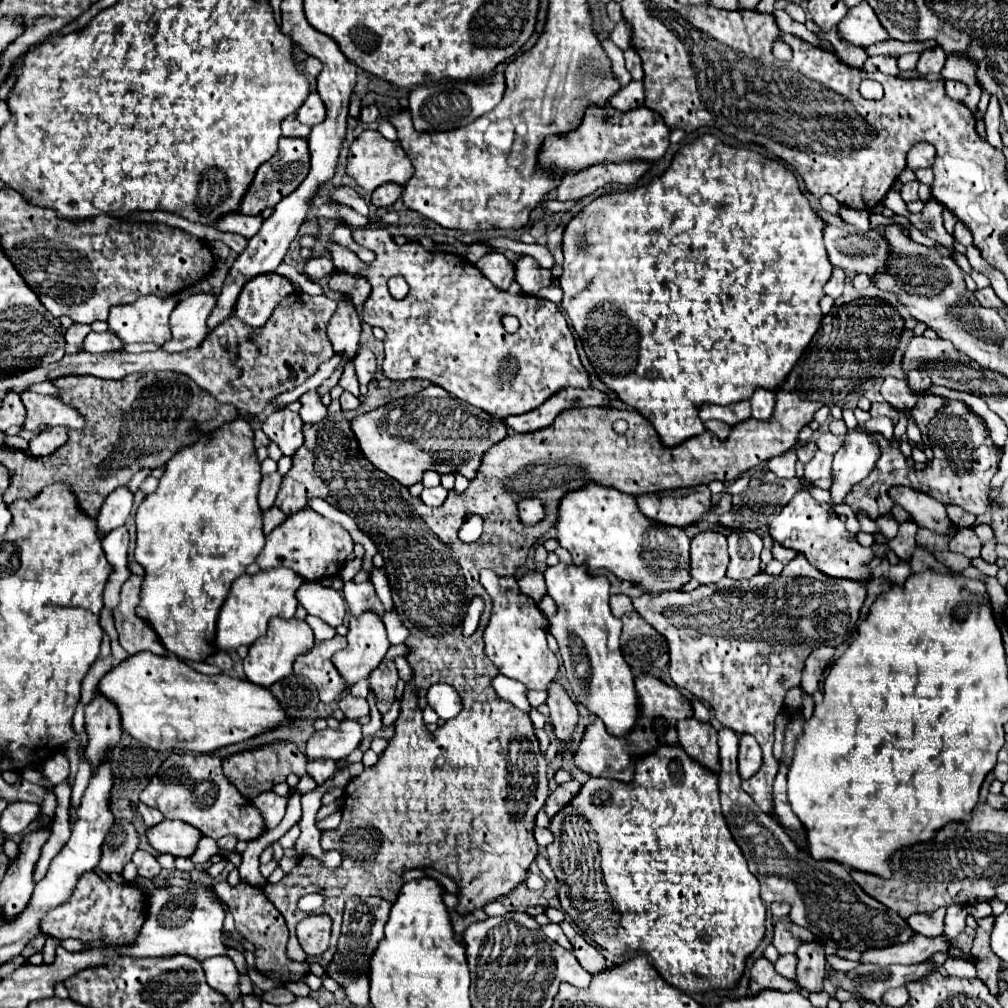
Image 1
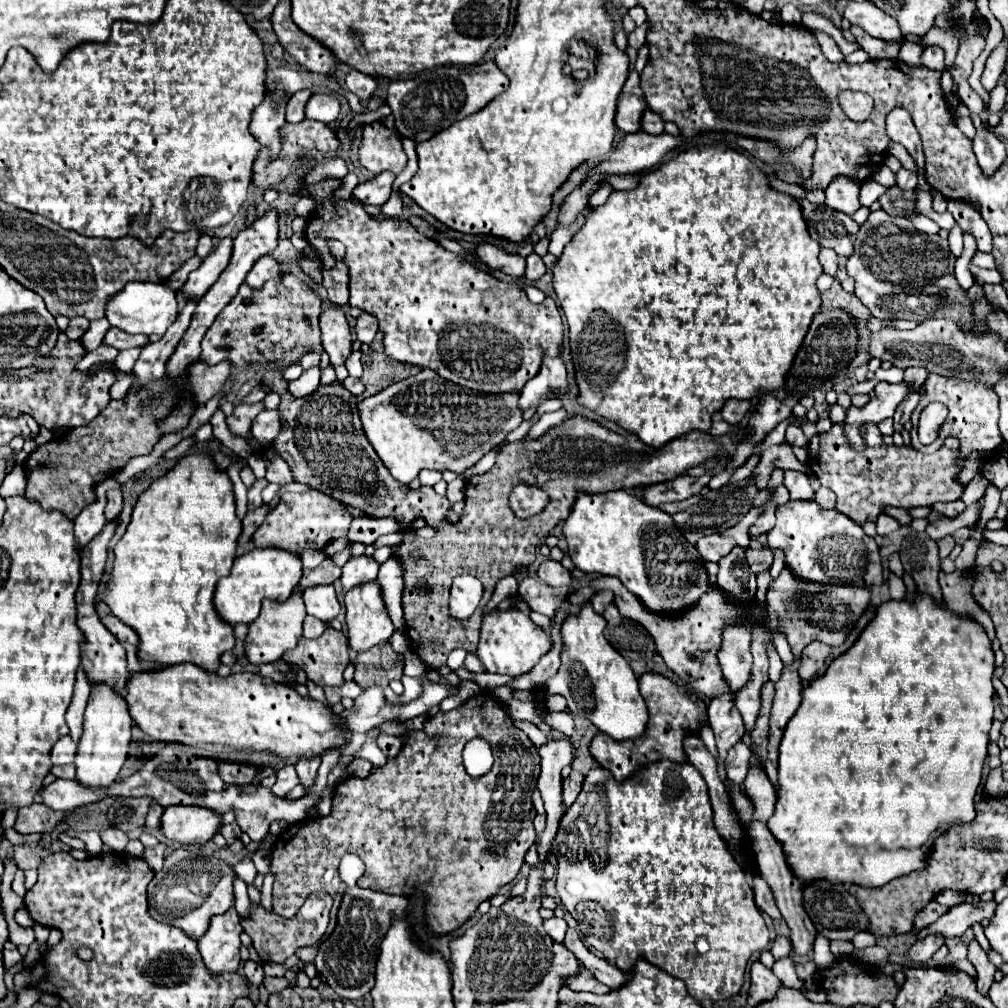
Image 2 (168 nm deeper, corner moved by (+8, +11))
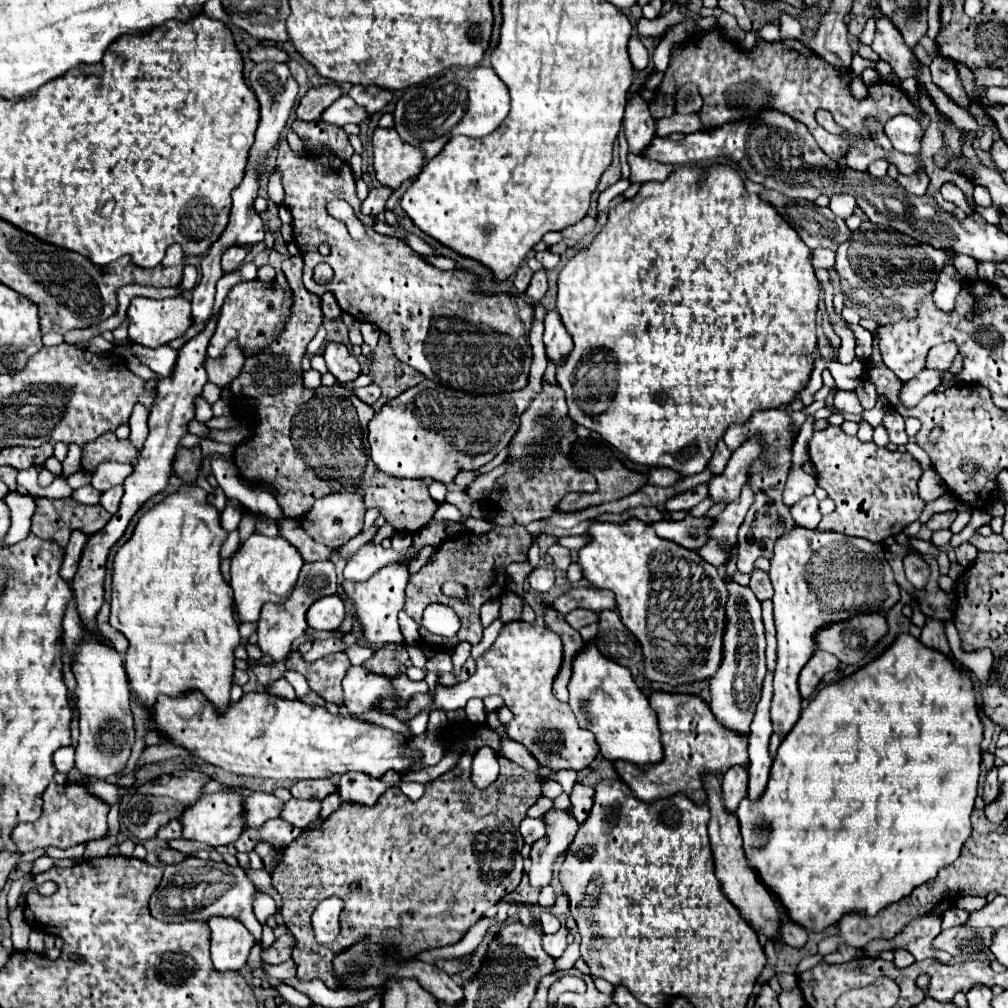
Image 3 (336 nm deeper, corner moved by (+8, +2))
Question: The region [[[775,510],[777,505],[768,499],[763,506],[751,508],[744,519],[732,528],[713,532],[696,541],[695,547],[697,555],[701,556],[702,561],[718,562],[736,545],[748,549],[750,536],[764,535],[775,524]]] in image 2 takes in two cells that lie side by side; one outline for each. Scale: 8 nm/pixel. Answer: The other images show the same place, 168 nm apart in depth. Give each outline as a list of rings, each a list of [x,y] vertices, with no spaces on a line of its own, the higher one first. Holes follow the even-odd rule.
[[[768,499],[763,504],[763,507],[764,511],[761,513],[760,519],[758,519],[758,521],[749,529],[750,536],[767,534],[775,524],[775,510],[777,510],[777,505],[775,505],[771,499]]]
[[[763,506],[753,507],[748,514],[744,515],[744,519],[732,528],[713,532],[700,538],[695,544],[697,555],[701,556],[702,561],[716,563],[728,555],[736,545],[748,549],[751,539],[749,529],[760,519],[763,511]]]

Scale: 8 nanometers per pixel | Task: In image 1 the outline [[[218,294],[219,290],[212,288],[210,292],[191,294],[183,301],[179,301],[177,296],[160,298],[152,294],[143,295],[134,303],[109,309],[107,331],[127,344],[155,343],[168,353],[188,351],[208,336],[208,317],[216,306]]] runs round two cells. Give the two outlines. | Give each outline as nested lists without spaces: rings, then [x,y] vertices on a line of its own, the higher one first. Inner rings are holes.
[[[212,288],[210,292],[201,292],[183,301],[170,314],[170,328],[172,337],[161,345],[168,353],[188,351],[204,341],[208,336],[208,317],[216,306],[219,290]]]
[[[143,295],[136,299],[136,302],[127,305],[115,305],[109,309],[107,319],[108,332],[119,336],[124,343],[155,343],[161,347],[172,337],[170,328],[170,314],[177,307],[179,300],[177,296],[160,298],[157,295]]]

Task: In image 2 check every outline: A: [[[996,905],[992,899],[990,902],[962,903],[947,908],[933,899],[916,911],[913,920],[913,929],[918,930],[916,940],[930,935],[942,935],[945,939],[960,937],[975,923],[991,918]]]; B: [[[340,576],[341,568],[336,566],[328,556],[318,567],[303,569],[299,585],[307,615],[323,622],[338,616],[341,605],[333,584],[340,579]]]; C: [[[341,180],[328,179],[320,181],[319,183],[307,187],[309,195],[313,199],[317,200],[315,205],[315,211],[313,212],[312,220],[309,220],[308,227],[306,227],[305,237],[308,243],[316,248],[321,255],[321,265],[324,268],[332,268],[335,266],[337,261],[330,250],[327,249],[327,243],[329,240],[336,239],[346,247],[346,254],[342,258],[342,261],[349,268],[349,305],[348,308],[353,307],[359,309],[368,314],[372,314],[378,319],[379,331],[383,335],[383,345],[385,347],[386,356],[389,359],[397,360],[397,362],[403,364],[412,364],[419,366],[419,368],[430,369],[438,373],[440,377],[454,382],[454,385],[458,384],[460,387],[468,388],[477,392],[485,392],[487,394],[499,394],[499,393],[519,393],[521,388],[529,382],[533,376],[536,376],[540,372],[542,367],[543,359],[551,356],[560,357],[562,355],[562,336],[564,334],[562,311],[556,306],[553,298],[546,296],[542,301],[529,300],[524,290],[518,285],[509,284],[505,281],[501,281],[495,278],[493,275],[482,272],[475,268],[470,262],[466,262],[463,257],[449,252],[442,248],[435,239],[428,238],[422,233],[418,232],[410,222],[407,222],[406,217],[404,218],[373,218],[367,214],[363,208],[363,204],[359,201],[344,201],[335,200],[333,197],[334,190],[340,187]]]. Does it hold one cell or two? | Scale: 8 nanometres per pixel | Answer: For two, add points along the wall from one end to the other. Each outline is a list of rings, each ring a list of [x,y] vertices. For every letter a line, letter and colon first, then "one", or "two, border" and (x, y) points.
A: two, border (949, 909), (932, 923), (918, 931)
B: two, border (332, 585), (316, 584), (301, 590)
C: one

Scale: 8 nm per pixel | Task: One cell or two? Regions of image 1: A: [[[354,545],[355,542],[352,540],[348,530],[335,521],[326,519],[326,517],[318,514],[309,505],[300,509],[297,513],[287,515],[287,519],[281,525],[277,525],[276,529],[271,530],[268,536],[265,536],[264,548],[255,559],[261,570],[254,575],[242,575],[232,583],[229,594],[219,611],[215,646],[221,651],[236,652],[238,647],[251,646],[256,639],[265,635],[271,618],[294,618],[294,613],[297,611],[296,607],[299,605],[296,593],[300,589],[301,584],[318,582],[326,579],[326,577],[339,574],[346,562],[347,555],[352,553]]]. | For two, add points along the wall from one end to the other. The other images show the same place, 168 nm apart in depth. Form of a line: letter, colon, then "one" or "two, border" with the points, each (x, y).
A: two, border (261, 570), (271, 569), (276, 566), (287, 567), (305, 581)

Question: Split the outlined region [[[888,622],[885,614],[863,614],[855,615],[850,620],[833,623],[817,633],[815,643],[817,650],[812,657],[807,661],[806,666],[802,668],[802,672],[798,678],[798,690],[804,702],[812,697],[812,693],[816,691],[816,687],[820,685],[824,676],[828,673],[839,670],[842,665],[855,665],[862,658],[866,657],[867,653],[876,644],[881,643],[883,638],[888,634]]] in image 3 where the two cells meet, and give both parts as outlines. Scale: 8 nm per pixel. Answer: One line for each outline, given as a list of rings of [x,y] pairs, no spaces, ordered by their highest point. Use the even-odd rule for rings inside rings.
[[[885,614],[855,615],[850,620],[833,623],[817,633],[819,650],[836,656],[842,665],[855,665],[888,634]]]
[[[815,650],[798,678],[798,690],[803,701],[806,702],[812,697],[825,675],[839,670],[840,666],[842,664],[836,656],[832,656],[826,650]]]

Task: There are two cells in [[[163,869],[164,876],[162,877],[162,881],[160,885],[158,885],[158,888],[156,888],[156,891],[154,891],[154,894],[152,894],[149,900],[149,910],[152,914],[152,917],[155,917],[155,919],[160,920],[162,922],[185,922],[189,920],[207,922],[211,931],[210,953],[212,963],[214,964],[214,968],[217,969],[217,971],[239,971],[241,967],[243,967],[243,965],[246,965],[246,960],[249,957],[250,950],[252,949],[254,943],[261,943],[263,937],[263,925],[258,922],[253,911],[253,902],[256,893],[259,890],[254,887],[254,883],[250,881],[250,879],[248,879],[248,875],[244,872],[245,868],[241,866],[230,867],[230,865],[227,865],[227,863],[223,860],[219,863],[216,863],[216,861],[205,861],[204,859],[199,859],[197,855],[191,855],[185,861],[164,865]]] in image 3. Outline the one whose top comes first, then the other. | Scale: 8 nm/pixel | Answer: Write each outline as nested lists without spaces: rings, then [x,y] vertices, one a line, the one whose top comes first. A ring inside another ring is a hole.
[[[191,855],[185,861],[168,864],[163,866],[164,876],[154,894],[149,900],[149,910],[152,917],[162,922],[185,922],[189,920],[208,922],[210,917],[235,917],[250,930],[254,937],[254,943],[261,943],[263,937],[263,925],[261,925],[255,917],[253,911],[253,902],[257,891],[254,883],[248,879],[248,875],[244,872],[245,868],[230,867],[223,860],[219,863],[216,861],[205,861],[199,859],[197,855]]]
[[[210,917],[210,953],[217,971],[239,971],[246,965],[254,937],[235,917]]]

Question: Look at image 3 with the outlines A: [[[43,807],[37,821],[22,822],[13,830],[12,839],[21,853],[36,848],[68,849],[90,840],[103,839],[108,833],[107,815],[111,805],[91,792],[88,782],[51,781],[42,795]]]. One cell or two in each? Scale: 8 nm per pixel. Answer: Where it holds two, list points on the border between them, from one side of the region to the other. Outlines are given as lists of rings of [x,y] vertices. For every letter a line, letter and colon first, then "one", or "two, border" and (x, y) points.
A: one

